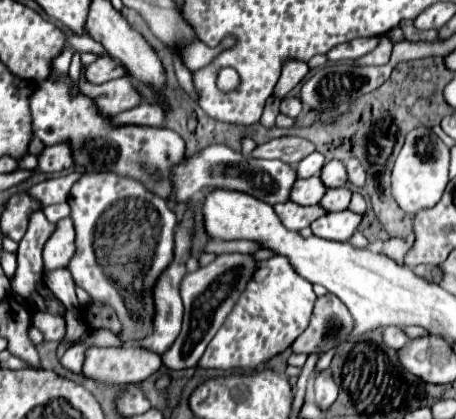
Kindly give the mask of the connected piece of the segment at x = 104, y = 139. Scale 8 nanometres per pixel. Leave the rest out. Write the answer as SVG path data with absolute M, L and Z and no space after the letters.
M50 73L48 79L38 83L36 91L30 97L30 113L32 113L32 129L34 135L44 145L58 145L66 143L72 151L74 165L80 167L84 173L116 173L120 177L130 177L134 181L140 181L150 193L168 199L174 185L172 185L172 169L174 165L180 165L186 159L186 145L178 133L166 127L142 127L142 125L116 125L112 117L104 117L98 113L98 105L94 99L86 97L84 93L72 95L72 79L70 75L54 77Z

